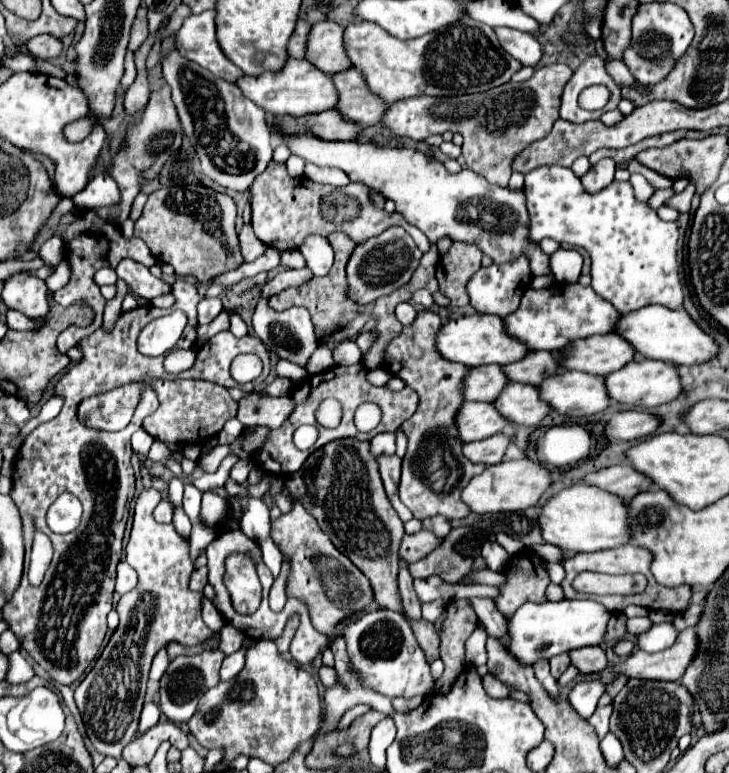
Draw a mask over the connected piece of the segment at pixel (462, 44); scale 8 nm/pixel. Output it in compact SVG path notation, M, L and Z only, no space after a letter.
M356 19L344 29L344 47L352 67L362 71L368 89L386 103L416 95L482 93L508 83L522 69L522 63L500 47L494 29L472 19L410 41L394 39L376 23Z

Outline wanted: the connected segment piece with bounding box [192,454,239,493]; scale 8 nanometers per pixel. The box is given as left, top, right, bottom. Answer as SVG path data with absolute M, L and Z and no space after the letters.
M229 454L222 460L216 473L195 477L192 484L202 491L202 493L212 491L216 487L224 487L232 467L238 462L238 460L238 456L235 454Z

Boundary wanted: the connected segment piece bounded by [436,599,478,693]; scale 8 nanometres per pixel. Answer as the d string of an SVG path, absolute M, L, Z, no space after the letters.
M456 599L446 605L442 629L440 629L440 659L446 665L444 675L436 681L436 693L448 693L462 673L466 669L464 659L464 643L472 635L472 631L478 625L478 617L468 603L468 599Z

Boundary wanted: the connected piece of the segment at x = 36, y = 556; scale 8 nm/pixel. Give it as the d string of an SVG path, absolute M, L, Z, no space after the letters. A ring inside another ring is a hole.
M44 533L34 535L34 545L32 545L30 569L28 569L28 581L32 585L40 585L44 579L44 573L49 568L54 550L52 543ZM46 541L46 545L44 545Z

